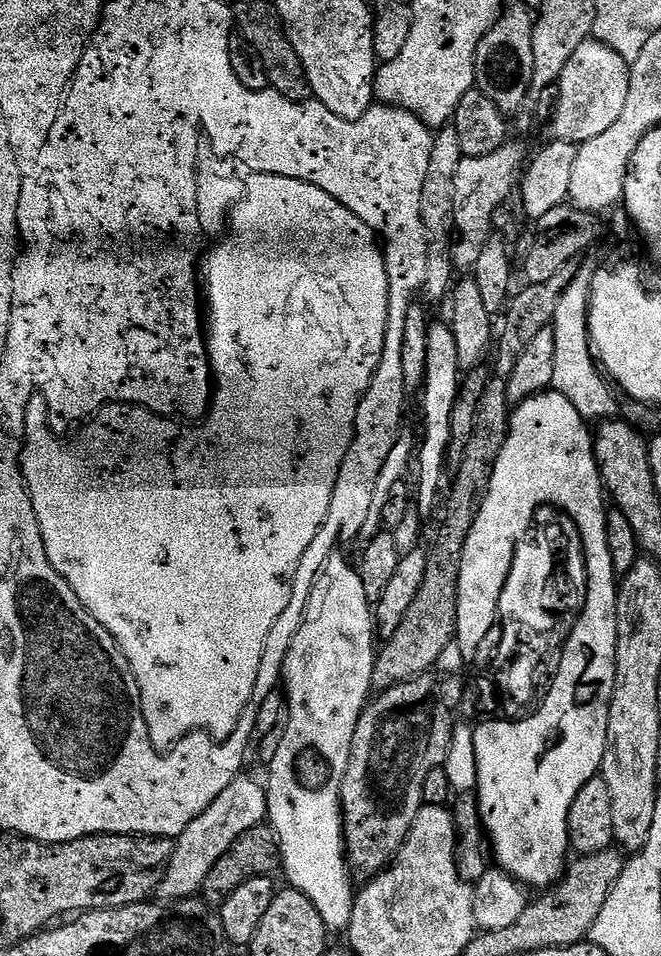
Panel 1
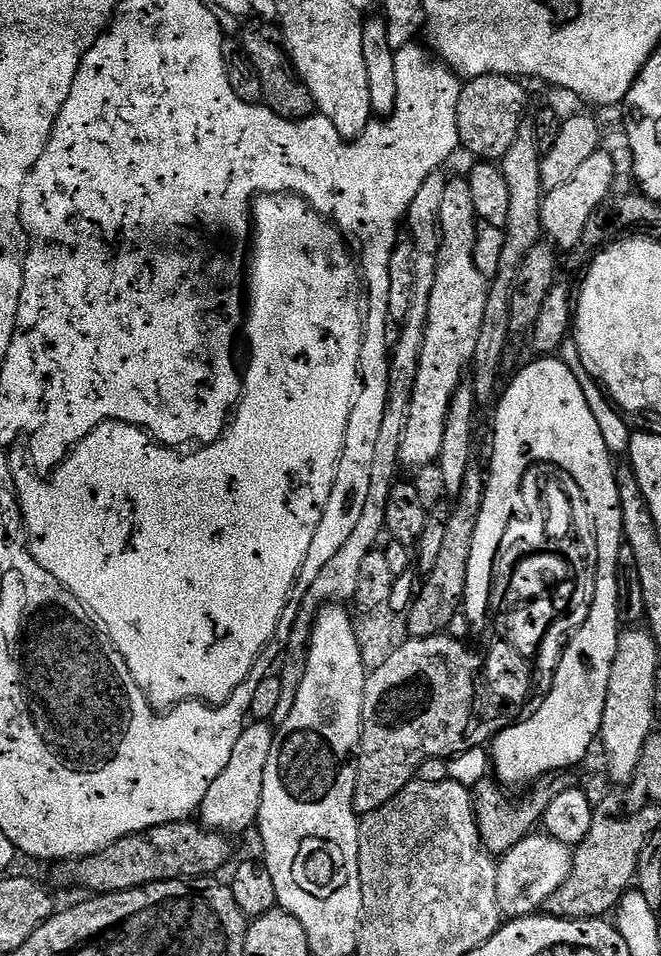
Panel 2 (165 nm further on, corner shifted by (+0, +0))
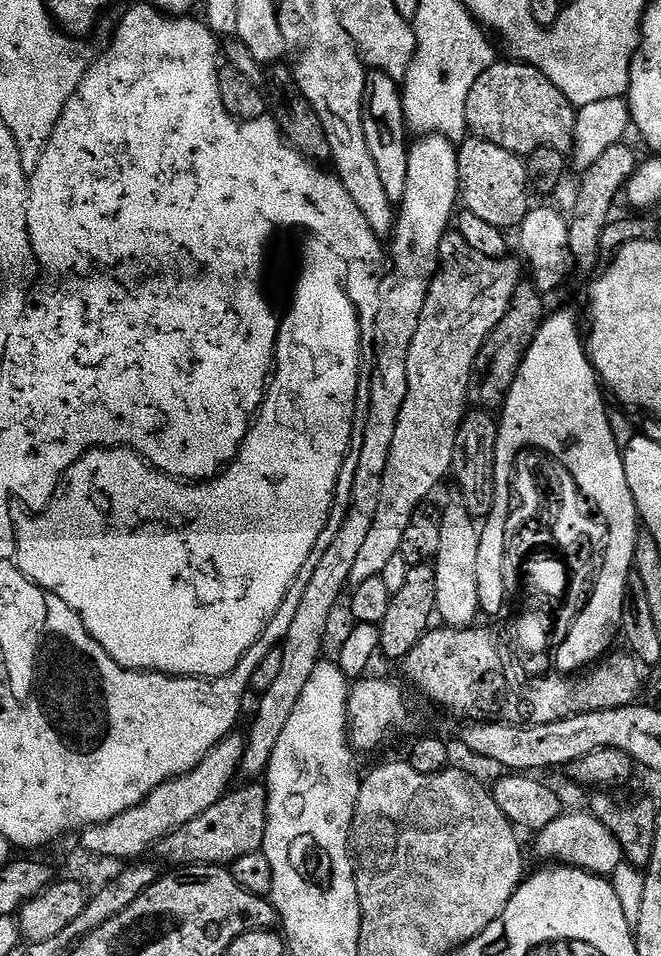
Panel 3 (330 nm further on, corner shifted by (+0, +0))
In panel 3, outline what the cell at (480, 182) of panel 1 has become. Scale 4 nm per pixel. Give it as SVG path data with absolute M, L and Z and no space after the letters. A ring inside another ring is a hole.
M459 234L445 235L440 247L440 265L430 282L426 306L422 306L422 318L418 318L418 330L414 330L414 342L410 342L410 354L406 358L406 402L402 402L402 414L398 414L378 512L355 559L353 585L380 576L390 558L399 556L410 514L431 497L428 495L444 479L449 479L454 442L469 403L468 385L472 382L474 358L478 358L486 338L502 322L514 298L513 285L496 281L495 274L483 267L487 268L466 246L466 238Z

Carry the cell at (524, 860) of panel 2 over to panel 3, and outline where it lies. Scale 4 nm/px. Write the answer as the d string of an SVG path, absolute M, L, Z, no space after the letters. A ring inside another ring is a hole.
M587 811L562 814L550 826L535 833L536 852L544 862L555 862L560 866L580 869L605 878L611 877L620 864L625 863L624 852L618 838L603 822L595 820Z

